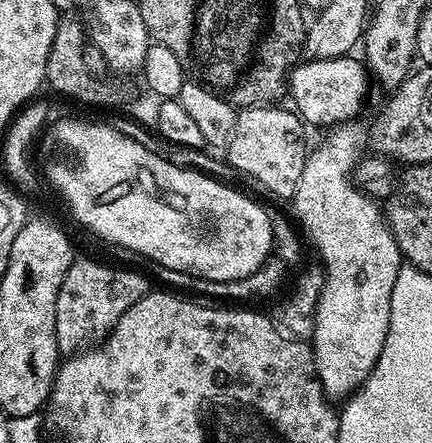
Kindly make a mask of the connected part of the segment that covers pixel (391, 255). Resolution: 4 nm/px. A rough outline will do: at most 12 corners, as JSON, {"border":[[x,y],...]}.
{"border":[[365,123],[309,149],[290,206],[325,272],[310,339],[329,399],[378,364],[402,255],[352,180]]}

